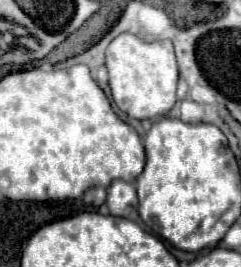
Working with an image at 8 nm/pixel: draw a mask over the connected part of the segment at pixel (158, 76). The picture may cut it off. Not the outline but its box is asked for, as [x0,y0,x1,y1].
[106,33,178,119]

